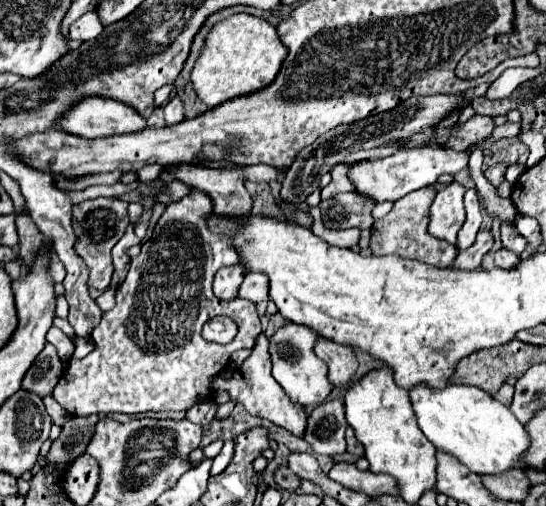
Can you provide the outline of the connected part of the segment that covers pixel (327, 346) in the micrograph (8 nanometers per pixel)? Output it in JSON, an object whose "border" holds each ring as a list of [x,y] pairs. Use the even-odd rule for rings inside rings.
{"border":[[[318,339],[314,353],[328,365],[328,381],[334,387],[348,387],[356,369],[358,361],[350,347],[342,347],[330,339]]]}

